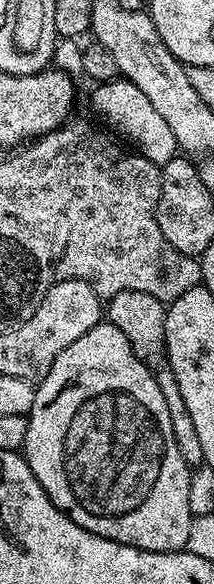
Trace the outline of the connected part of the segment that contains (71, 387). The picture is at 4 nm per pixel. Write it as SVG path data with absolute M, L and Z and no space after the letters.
M107 322L98 323L90 330L86 330L82 338L70 342L70 346L66 346L66 350L62 350L62 354L54 358L54 366L50 366L50 370L36 384L34 406L27 418L28 429L22 455L27 460L34 478L38 478L42 490L51 498L59 512L65 512L75 524L102 538L110 538L114 542L134 546L138 550L179 552L185 547L194 517L190 508L190 465L182 458L182 450L178 450L178 442L174 438L174 426L170 422L170 410L166 406L166 398L162 398L162 390L158 390L158 382L154 374L150 374L150 370L138 358L138 354L134 354L130 346L130 338L126 338L126 334L118 330L118 326Z

